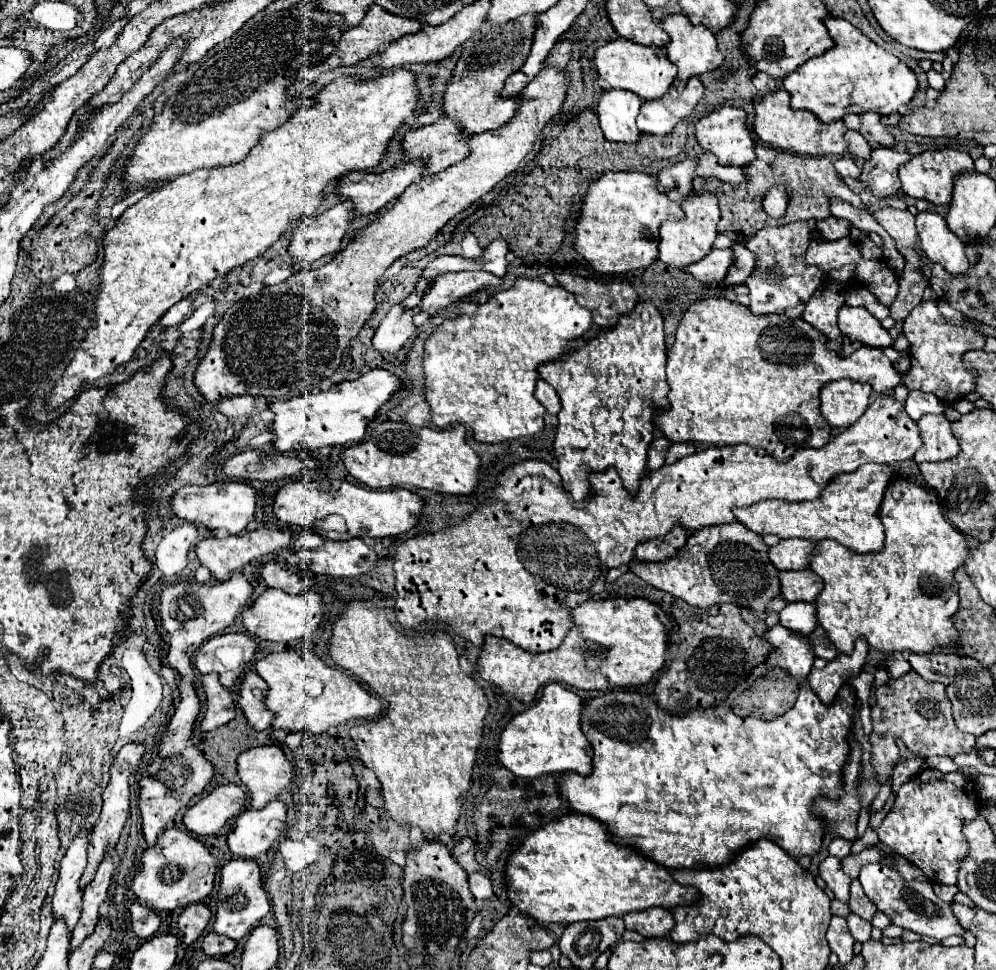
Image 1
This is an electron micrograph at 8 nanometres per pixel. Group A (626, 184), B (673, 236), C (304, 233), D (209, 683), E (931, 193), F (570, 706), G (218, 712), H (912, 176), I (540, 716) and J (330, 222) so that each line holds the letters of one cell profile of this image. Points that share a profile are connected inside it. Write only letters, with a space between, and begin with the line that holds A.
A
B
C J
D G
E H
F I

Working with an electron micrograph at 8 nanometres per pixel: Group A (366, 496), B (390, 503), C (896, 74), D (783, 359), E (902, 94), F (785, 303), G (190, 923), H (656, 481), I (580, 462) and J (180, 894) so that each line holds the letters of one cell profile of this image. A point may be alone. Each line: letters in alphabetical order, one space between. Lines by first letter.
A B
C E
D
F
G
H
I
J

